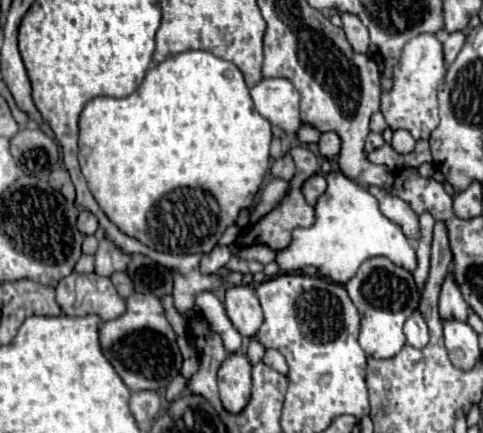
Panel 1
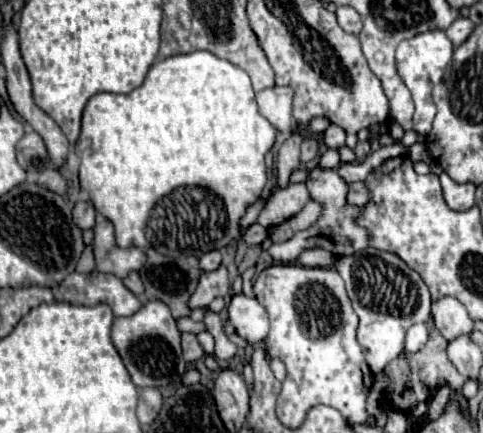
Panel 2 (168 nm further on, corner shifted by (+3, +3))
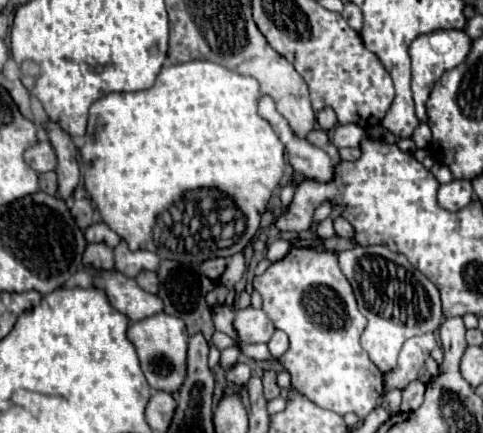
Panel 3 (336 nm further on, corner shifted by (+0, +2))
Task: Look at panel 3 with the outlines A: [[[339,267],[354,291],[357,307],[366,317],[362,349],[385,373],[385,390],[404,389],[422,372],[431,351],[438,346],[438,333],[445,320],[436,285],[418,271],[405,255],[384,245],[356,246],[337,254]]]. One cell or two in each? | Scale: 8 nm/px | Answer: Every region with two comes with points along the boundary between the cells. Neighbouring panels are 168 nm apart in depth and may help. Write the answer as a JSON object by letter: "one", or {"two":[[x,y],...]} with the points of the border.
{"A":{"two":[[435,332],[426,332],[408,338],[399,350],[395,367],[385,374]]}}

